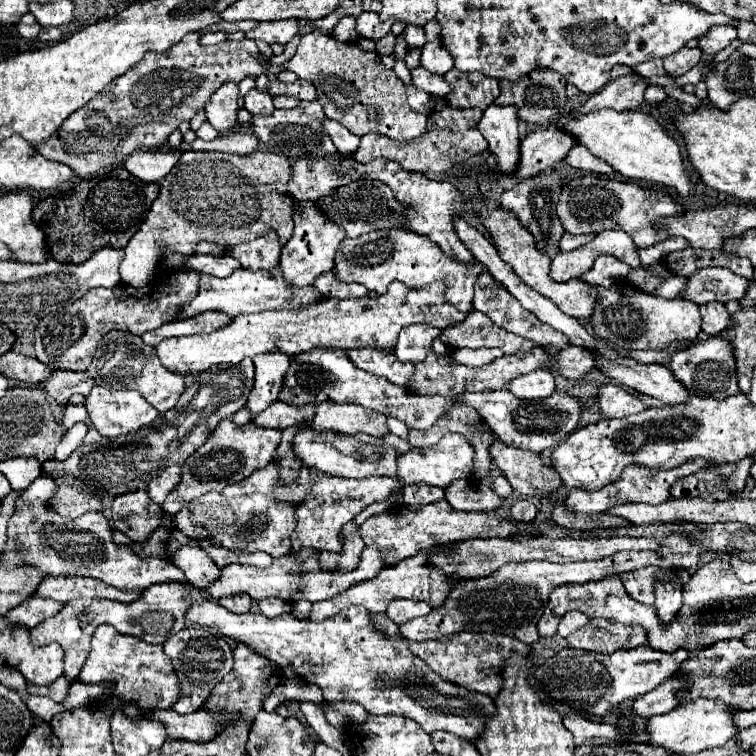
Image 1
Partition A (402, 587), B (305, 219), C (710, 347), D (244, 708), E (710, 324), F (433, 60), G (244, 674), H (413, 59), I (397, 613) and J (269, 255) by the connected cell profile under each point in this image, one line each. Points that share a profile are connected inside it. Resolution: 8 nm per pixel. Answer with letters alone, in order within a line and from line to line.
A
B
C
D G
E
F
H
I
J

